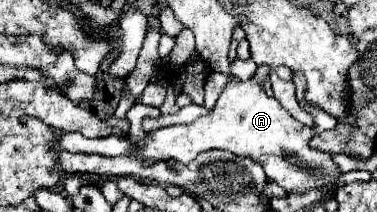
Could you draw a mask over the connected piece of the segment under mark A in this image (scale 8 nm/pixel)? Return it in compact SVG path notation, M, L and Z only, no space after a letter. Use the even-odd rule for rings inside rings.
M260 66L256 70L256 76L248 82L234 82L230 80L226 88L222 90L220 98L216 100L216 106L210 114L196 118L190 124L178 124L178 126L166 126L154 132L148 132L144 140L138 144L132 144L130 138L122 136L108 136L108 138L84 138L78 132L66 132L58 136L56 148L60 152L88 152L88 154L100 154L100 156L120 156L136 152L142 152L142 158L156 158L156 160L178 160L182 164L188 164L204 150L230 150L236 156L250 158L254 162L260 162L268 178L280 186L284 186L288 192L300 194L310 188L330 188L330 182L340 176L336 170L336 164L332 162L330 154L318 152L308 146L310 138L318 132L335 128L338 120L330 114L326 114L322 108L316 108L314 128L302 126L296 118L292 118L276 98L268 98L262 88L262 78L270 68Z

